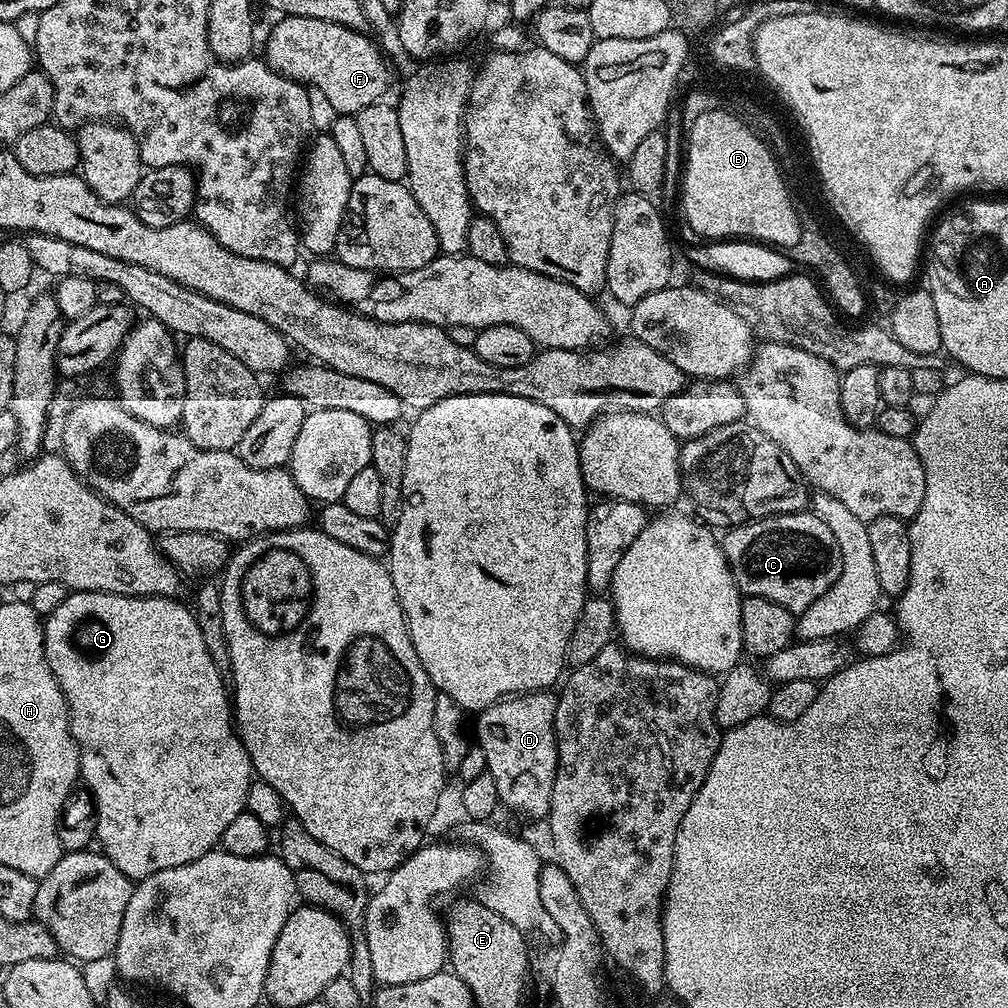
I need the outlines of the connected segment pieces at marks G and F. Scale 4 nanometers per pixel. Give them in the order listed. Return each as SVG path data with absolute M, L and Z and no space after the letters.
M69 591L68 596L62 602L62 606L58 606L58 610L54 610L43 621L44 649L46 650L48 665L58 682L58 686L62 690L64 701L68 707L68 729L72 731L72 737L75 738L76 745L80 751L80 775L88 791L92 793L92 800L96 804L96 840L104 855L110 858L110 862L114 862L114 866L118 866L118 870L122 870L122 874L126 874L134 882L145 880L150 874L158 874L158 870L170 870L174 866L186 866L190 862L202 858L206 853L213 851L220 844L220 839L226 831L226 826L230 825L230 822L233 822L240 812L245 811L248 803L248 791L254 779L252 759L246 754L244 745L241 744L239 735L234 727L234 708L230 703L229 689L226 687L223 678L221 678L217 667L214 666L214 661L210 658L209 651L206 650L205 640L202 639L202 633L199 630L199 624L196 621L193 609L189 605L187 608L186 605L180 603L184 602L170 596L123 596L117 592Z
M285 15L272 28L264 44L262 59L268 67L281 72L288 80L322 90L338 114L355 114L366 106L381 103L388 92L388 64L376 44L363 31L356 31L322 18Z

